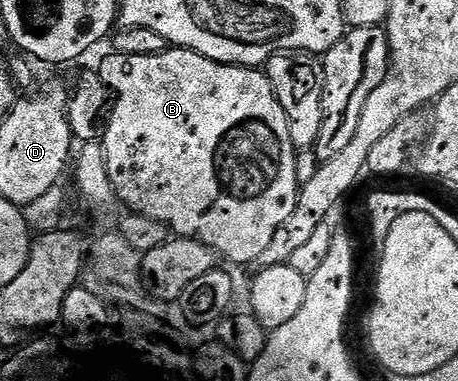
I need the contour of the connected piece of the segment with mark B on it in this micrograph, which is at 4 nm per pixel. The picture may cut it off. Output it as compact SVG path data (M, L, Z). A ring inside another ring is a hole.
M174 46L168 47L167 51L161 54L111 56L103 65L98 65L97 71L113 93L113 103L110 105L109 115L105 120L105 131L102 133L101 143L105 162L109 166L109 178L113 182L120 201L124 205L127 203L126 207L132 212L165 222L171 227L176 237L200 240L202 244L210 244L216 253L222 257L224 255L235 264L254 265L255 260L261 258L261 253L273 242L273 236L277 234L285 218L293 214L299 201L301 187L297 174L298 151L293 142L293 134L289 134L289 118L269 82L266 71L259 68L242 68L240 64L222 64L188 48Z

